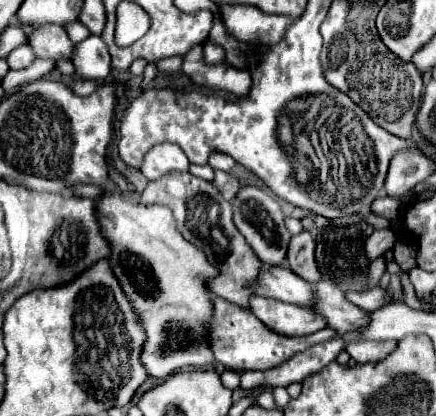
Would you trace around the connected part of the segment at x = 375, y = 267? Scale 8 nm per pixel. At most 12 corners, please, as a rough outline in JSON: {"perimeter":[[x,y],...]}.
{"perimeter":[[385,257],[371,263],[369,287],[375,287],[386,271]]}

